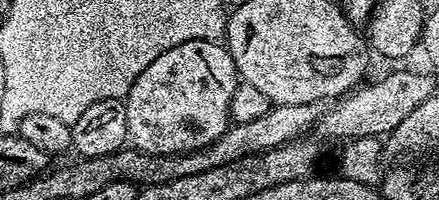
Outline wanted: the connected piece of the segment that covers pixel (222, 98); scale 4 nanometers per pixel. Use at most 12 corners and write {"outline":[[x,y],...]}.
{"outline":[[223,43],[158,54],[123,99],[128,144],[173,156],[230,127]]}

